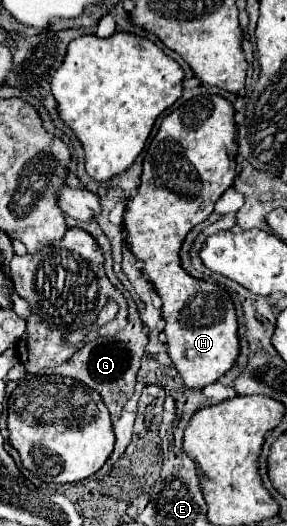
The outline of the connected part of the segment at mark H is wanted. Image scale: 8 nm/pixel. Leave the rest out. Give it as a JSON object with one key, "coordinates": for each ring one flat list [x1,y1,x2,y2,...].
{"coordinates":[[207,93,179,105,173,113,169,113,163,119,157,135,153,137,143,161,141,185,137,189,137,195,129,199,125,211,125,227,129,231,127,243,133,255,145,263,143,271,147,273,149,281,163,299,163,317,167,319,165,325,167,353,173,361,173,367,181,373,183,385,189,389,207,387,219,381,219,377,223,377,227,371,231,371,237,365,237,357,241,349,237,307,233,303,233,297,217,283,191,277,181,267,181,257,179,257,187,233,213,213,217,199,233,185,237,177,235,157,231,155,231,147,235,147,235,131,237,131,235,107,231,101,227,101,221,95]]}

